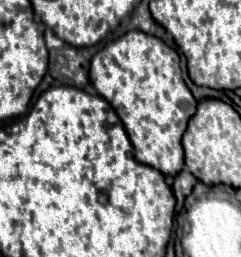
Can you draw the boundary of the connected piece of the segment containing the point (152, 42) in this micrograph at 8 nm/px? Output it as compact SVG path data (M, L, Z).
M131 30L93 56L89 80L125 124L135 158L157 168L161 174L175 176L183 168L181 134L197 104L181 78L179 54L157 36Z

